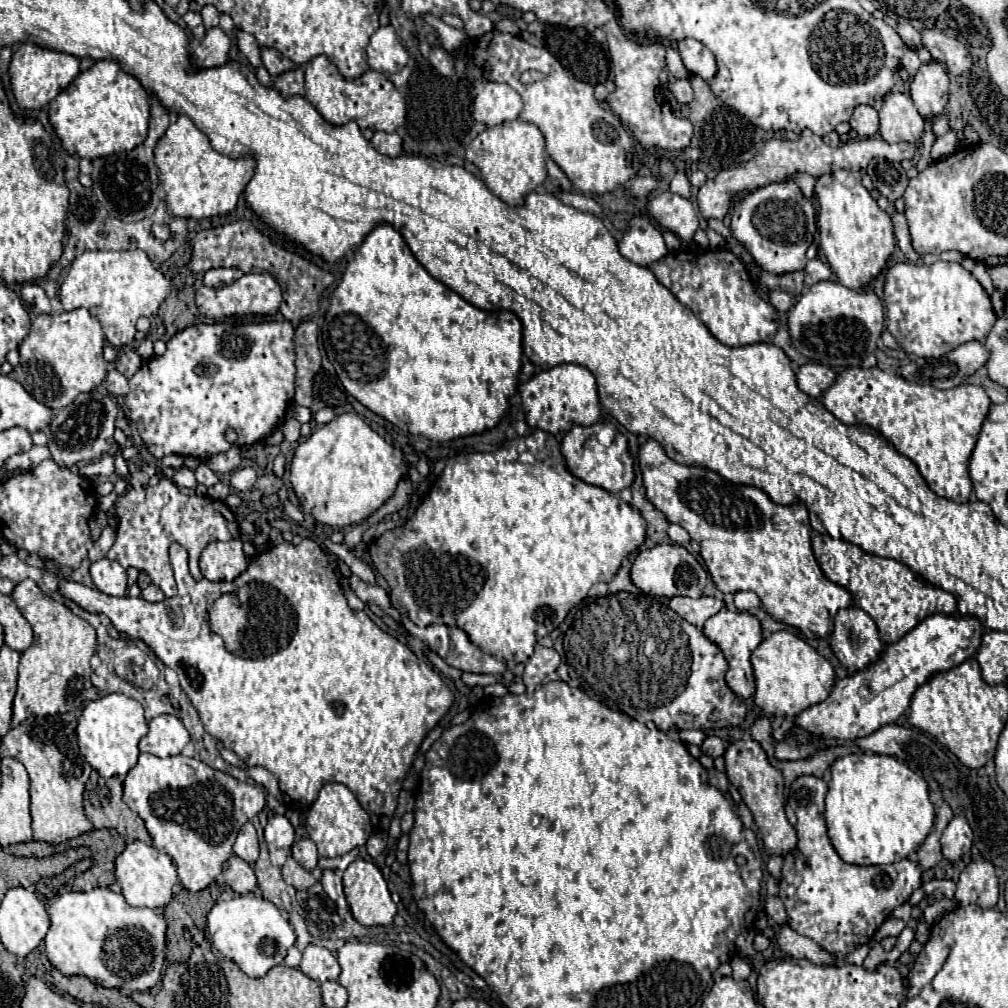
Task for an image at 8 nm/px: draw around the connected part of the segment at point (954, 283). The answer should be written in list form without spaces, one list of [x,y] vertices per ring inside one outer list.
[[[909,262],[895,264],[889,268],[885,276],[885,306],[887,306],[887,330],[897,338],[899,346],[905,352],[913,352],[923,358],[939,358],[947,352],[955,350],[959,344],[971,342],[971,340],[985,340],[991,332],[997,316],[993,312],[993,304],[989,300],[989,294],[979,284],[979,280],[967,272],[959,262],[933,262],[931,266],[915,266]]]

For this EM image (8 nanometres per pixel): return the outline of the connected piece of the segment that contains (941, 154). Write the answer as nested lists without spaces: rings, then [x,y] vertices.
[[[949,130],[945,136],[939,136],[931,148],[931,158],[933,160],[943,160],[947,156],[951,156],[955,152],[955,146],[957,146],[957,138],[955,138],[955,132]]]

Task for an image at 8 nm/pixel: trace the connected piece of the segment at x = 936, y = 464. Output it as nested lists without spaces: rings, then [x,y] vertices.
[[[849,368],[843,374],[837,376],[835,384],[827,388],[821,396],[821,402],[831,410],[833,416],[837,416],[843,424],[859,424],[869,426],[877,432],[881,432],[899,454],[905,454],[911,462],[915,462],[917,470],[929,484],[929,488],[937,496],[945,496],[957,504],[969,502],[969,496],[973,492],[973,484],[969,478],[969,458],[975,448],[977,436],[981,432],[983,420],[991,410],[991,400],[985,394],[981,386],[973,384],[961,384],[951,390],[937,390],[933,386],[919,386],[913,382],[903,380],[895,372],[883,372],[879,368]]]

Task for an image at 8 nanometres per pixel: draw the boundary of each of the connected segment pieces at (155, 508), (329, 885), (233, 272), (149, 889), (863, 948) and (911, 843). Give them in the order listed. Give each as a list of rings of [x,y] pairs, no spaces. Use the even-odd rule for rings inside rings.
[[[161,478],[155,486],[129,486],[125,496],[121,496],[115,504],[115,512],[119,516],[117,538],[111,546],[107,558],[117,560],[121,566],[135,566],[137,570],[145,570],[155,586],[159,586],[165,596],[175,596],[177,586],[173,578],[173,570],[169,564],[169,546],[171,542],[179,542],[189,550],[189,570],[195,580],[203,575],[199,568],[201,550],[215,540],[231,540],[239,536],[239,524],[233,512],[225,506],[225,502],[215,502],[211,498],[199,498],[183,494],[171,480]]]
[[[323,870],[323,878],[321,878],[321,884],[327,892],[327,896],[339,906],[339,910],[347,912],[347,902],[345,902],[345,896],[343,896],[343,884],[341,884],[341,878],[333,872],[333,870]]]
[[[213,268],[213,270],[205,272],[203,284],[209,288],[221,288],[221,286],[235,282],[241,276],[243,276],[243,272],[239,268]]]
[[[141,840],[127,842],[125,850],[115,860],[115,876],[117,876],[117,882],[121,886],[121,894],[125,896],[125,900],[137,908],[163,908],[163,906],[167,906],[173,896],[173,886],[179,882],[173,860],[165,852],[159,852]]]
[[[866,943],[864,945],[859,946],[850,952],[847,956],[845,961],[850,964],[855,964],[857,966],[861,966],[863,964],[864,959],[866,958],[867,954],[870,951],[870,944]]]
[[[871,752],[847,754],[831,764],[829,792],[825,798],[825,824],[837,854],[857,866],[869,864],[893,864],[915,852],[933,828],[935,808],[929,800],[927,782],[917,776],[909,766],[901,764],[893,756],[881,756]]]

